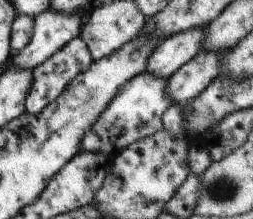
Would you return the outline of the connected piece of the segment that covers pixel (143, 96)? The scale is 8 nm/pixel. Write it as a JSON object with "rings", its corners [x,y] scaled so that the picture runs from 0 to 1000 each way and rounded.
{"rings":[[[585,329],[557,333],[522,352],[506,379],[474,397],[458,443],[419,479],[387,553],[340,598],[324,653],[320,689],[395,689],[395,699],[466,703],[494,671],[530,653],[542,635],[561,635],[609,616],[621,598],[644,589],[640,525],[664,489],[688,470],[672,461],[656,425],[656,388],[672,361],[609,352]]]}

